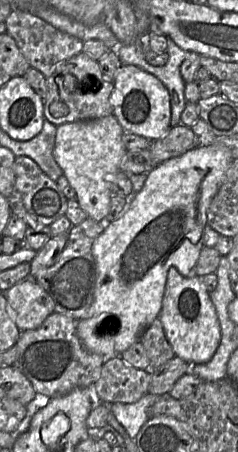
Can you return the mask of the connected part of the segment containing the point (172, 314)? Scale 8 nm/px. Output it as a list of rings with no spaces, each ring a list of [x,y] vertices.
[[[171,267],[158,319],[176,356],[190,364],[207,363],[214,356],[221,340],[220,323],[210,293],[200,277],[185,277]]]

